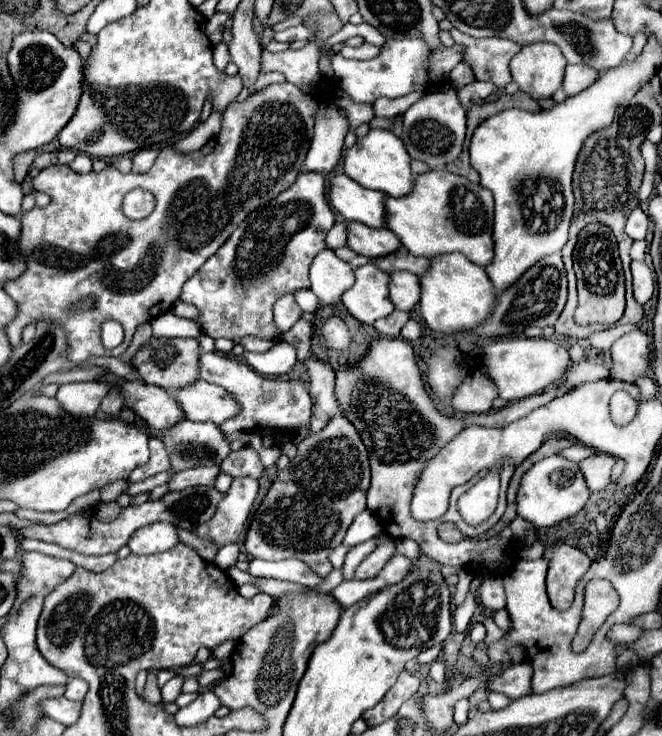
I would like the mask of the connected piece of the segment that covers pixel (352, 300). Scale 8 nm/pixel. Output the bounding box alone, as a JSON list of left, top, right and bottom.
[343,264,395,324]

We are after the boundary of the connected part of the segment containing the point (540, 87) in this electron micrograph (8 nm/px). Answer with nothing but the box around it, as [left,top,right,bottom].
[511,42,567,98]

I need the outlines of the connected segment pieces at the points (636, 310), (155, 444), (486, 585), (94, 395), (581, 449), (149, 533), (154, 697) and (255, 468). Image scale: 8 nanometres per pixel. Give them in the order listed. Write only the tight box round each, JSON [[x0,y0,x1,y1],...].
[[619,284,643,324],[129,438,171,482],[479,576,505,612],[57,380,111,416],[561,444,597,462],[127,524,179,554],[143,670,161,704],[221,446,265,480]]

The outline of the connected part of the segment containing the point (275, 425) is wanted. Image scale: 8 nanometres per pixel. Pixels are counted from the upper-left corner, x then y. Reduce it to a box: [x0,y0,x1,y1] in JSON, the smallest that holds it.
[201,352,311,434]

